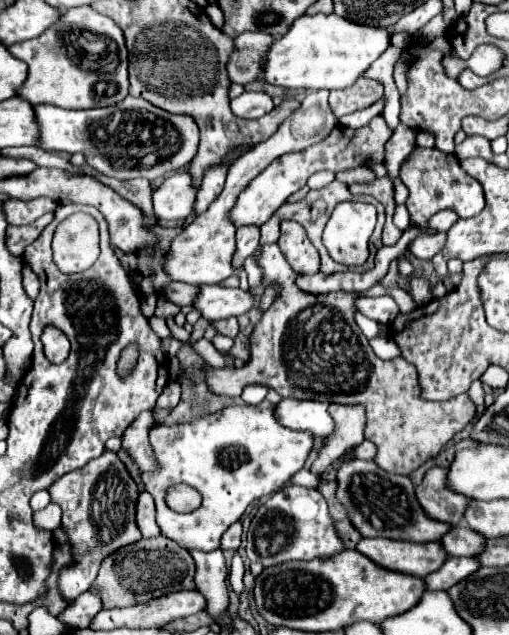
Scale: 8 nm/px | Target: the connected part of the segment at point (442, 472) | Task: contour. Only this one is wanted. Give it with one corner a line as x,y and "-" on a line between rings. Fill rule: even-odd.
430,468
420,486
416,486
418,500
430,518
458,526
464,518
464,510
472,502
468,496
462,496
446,486
448,468

